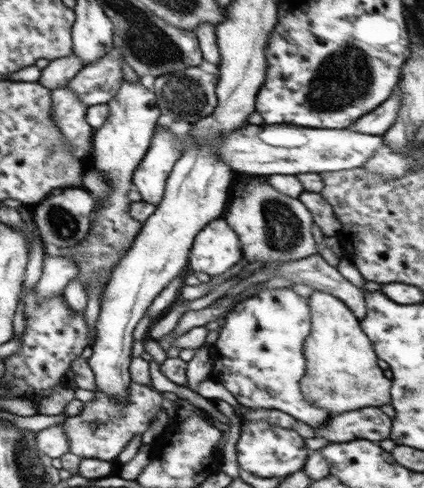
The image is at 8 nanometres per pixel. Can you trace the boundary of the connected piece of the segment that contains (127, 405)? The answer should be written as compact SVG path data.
M131 381L128 397L124 403L108 397L100 389L94 390L95 400L84 403L84 410L78 416L66 418L64 431L68 437L69 452L82 458L97 458L98 460L116 461L124 447L136 436L143 436L150 428L151 422L164 409L172 408L173 404L151 386L140 385Z

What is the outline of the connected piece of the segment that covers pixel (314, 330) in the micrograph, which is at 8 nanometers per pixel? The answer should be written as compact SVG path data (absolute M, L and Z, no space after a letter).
M316 291L309 297L311 329L303 346L306 376L302 378L302 397L314 407L332 415L367 407L390 405L391 380L378 366L372 341L360 328L358 317L338 297Z

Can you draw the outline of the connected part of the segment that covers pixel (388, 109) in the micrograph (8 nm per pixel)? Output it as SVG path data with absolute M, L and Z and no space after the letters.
M398 84L388 100L385 100L367 115L358 118L354 124L348 126L348 129L371 134L372 136L383 136L394 124L400 107L401 92Z

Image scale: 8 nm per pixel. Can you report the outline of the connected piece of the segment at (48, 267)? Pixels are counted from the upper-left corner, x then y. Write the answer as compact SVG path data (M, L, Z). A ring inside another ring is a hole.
M45 255L43 269L37 286L33 288L35 299L41 303L52 296L63 294L70 280L79 274L79 266L74 259L60 255Z

